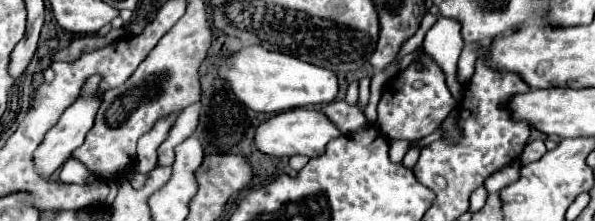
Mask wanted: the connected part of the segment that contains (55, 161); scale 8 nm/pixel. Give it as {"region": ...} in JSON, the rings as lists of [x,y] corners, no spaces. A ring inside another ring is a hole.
{"region":[[[93,76],[93,78],[87,80],[87,84],[83,86],[81,98],[79,98],[75,104],[71,104],[71,106],[63,112],[63,116],[59,118],[57,126],[53,126],[53,128],[45,134],[43,142],[41,142],[39,148],[35,150],[35,156],[33,156],[35,172],[37,172],[41,178],[51,178],[51,176],[53,176],[53,174],[55,174],[55,172],[57,172],[57,170],[71,158],[73,150],[79,148],[79,146],[83,144],[85,134],[87,134],[89,128],[93,126],[93,116],[97,114],[97,108],[99,108],[99,102],[101,102],[101,100],[95,96],[99,80],[101,80],[99,76]]]}

